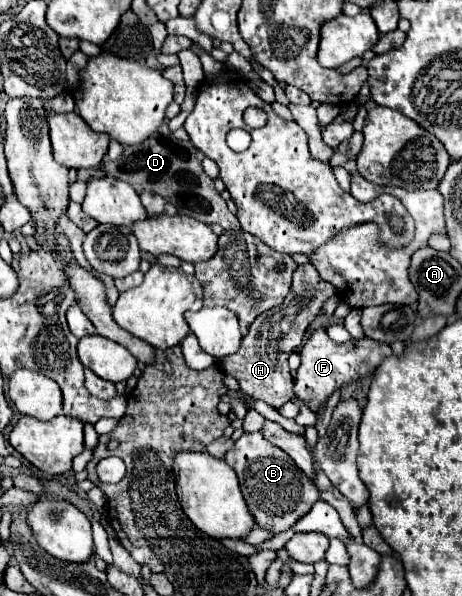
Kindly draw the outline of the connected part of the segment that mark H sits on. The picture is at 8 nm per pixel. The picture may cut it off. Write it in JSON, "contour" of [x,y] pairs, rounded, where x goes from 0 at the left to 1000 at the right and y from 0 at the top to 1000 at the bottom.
{"contour":[[[673,443],[643,446],[630,490],[608,507],[608,513],[595,513],[591,520],[556,530],[556,537],[539,547],[535,564],[526,564],[517,591],[474,604],[483,624],[509,631],[522,644],[522,654],[535,664],[569,671],[587,685],[604,688],[613,678],[621,678],[634,668],[634,634],[626,628],[621,601],[630,591],[639,591],[652,581],[665,547],[690,527],[699,507],[721,493],[725,483],[712,473],[695,470],[695,463]]]}

